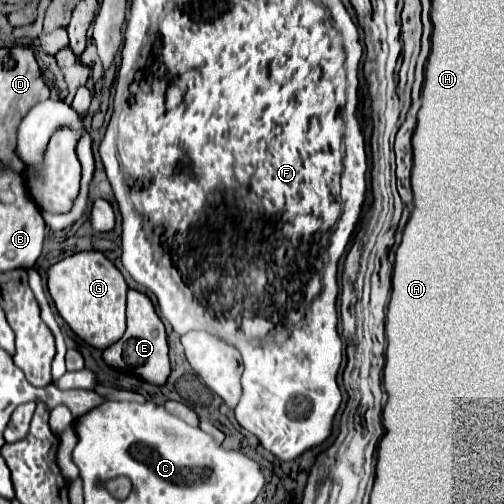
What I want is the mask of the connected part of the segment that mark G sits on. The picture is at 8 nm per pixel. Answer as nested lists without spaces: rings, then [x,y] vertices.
[[[81,251],[49,267],[49,293],[59,315],[85,343],[107,349],[125,333],[127,283],[119,269],[99,251]]]

